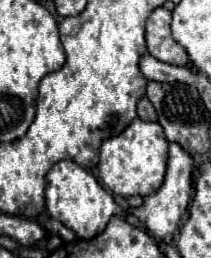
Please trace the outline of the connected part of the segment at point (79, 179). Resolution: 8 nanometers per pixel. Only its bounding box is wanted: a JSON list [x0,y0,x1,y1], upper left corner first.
[45,160,125,240]

